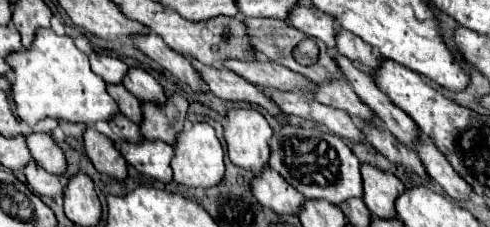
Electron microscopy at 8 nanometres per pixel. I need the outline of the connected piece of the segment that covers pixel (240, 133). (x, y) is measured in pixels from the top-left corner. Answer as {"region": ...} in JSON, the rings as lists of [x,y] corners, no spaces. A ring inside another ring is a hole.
{"region":[[[232,109],[224,137],[228,143],[228,157],[236,167],[260,173],[268,167],[272,127],[256,109]]]}

